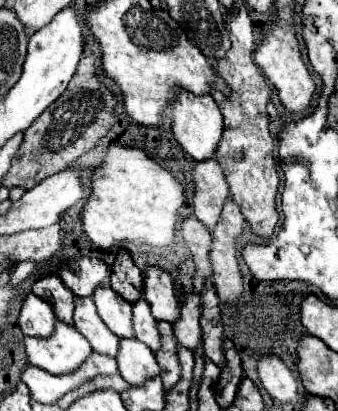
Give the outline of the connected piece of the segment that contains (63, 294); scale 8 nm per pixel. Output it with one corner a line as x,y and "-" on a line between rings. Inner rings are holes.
55,274
45,276
33,284
33,292
49,302
57,314
57,318
65,324
73,324
73,292
63,284
63,280

